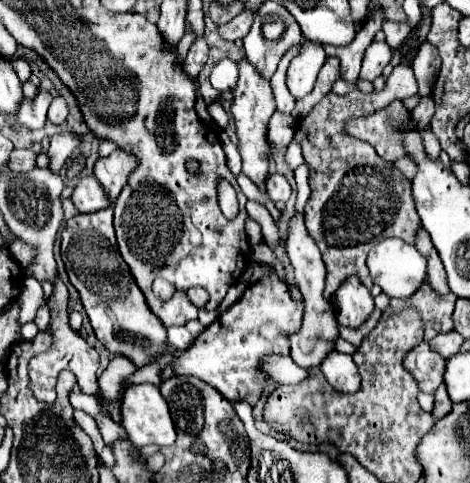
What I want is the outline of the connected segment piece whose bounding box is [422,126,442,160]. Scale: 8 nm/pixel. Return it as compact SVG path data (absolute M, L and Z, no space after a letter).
M426 126L426 130L422 132L422 138L424 138L424 148L426 148L426 154L430 156L430 158L434 158L434 160L438 160L440 158L440 144L438 144L438 138L430 132L430 128Z

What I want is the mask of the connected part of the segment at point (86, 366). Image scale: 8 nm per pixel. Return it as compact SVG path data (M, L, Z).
M60 278L54 280L54 290L52 296L48 298L48 308L50 308L50 334L52 334L52 344L48 348L48 352L44 354L36 354L32 356L28 370L30 370L30 388L34 392L34 396L46 404L54 402L56 396L56 378L60 374L62 368L68 368L76 374L78 384L82 388L84 394L94 394L98 396L98 384L96 384L96 370L98 370L98 352L78 334L68 326L68 290L62 284Z

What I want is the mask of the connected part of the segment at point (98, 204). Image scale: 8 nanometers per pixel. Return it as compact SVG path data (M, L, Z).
M86 176L78 182L72 194L72 202L80 212L98 212L112 206L110 196L94 176Z

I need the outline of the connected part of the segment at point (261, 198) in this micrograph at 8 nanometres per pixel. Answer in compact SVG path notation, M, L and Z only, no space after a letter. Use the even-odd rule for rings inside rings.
M242 172L236 177L236 181L247 199L263 204L270 212L274 221L276 223L280 221L282 212L275 207L275 203L268 198L266 193L261 192L259 188Z

